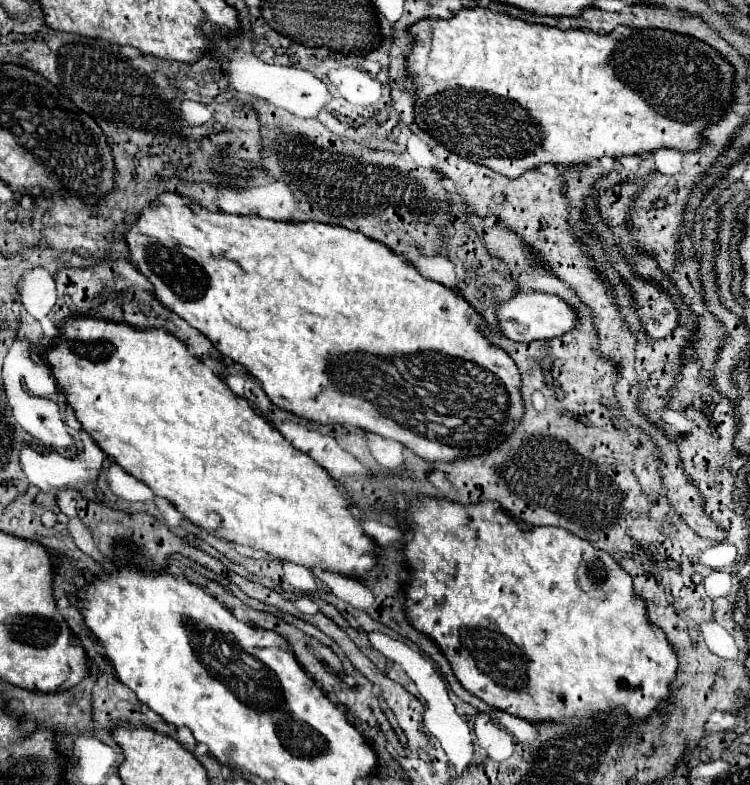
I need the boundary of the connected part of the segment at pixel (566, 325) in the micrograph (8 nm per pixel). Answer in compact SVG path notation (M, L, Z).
M518 290L516 294L512 294L510 298L506 298L504 302L500 302L496 306L496 322L498 322L498 330L514 340L514 342L530 342L530 340L546 340L546 338L556 338L562 336L566 332L572 330L572 326L576 326L578 316L576 312L560 298L552 296L552 294L544 294L544 292L522 292Z

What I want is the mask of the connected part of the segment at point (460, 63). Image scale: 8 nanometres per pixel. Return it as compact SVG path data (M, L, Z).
M462 8L446 20L424 18L408 26L408 32L412 36L412 50L406 54L406 72L416 90L414 122L436 142L442 142L442 146L450 152L468 158L474 164L486 166L498 174L504 174L506 178L518 178L522 172L546 162L584 164L590 158L618 158L620 154L640 154L658 148L674 148L682 152L698 150L702 144L702 130L708 124L720 120L720 114L726 112L726 106L732 100L732 66L728 66L728 62L720 54L716 54L716 50L704 46L704 42L686 38L684 34L664 34L664 30L628 30L626 26L618 26L612 34L600 36L590 30L560 30L542 24L526 24L518 18L490 12L488 8Z

